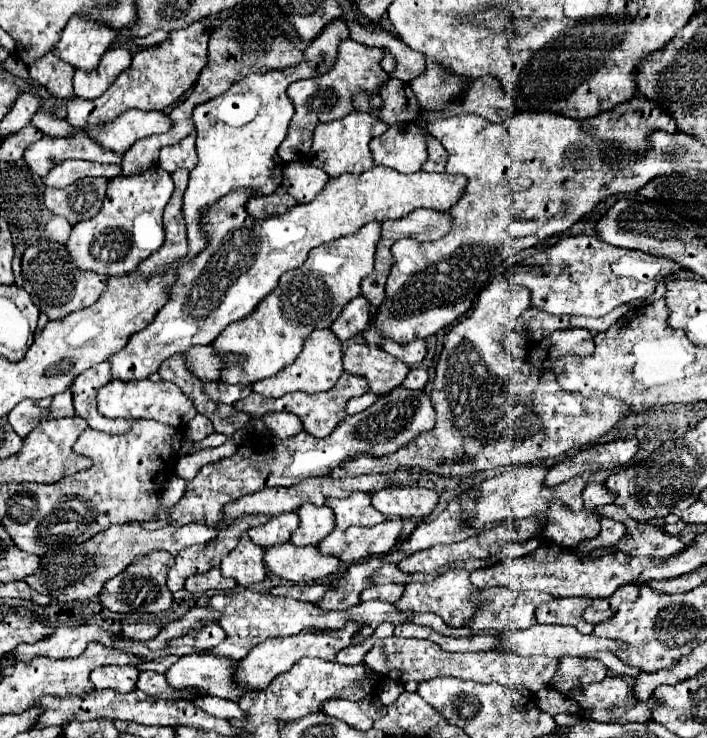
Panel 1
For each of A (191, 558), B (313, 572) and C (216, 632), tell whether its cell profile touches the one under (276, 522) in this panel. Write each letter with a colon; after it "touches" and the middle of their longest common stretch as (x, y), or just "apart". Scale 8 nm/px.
A: touches (260, 524)
B: touches (277, 544)
C: apart

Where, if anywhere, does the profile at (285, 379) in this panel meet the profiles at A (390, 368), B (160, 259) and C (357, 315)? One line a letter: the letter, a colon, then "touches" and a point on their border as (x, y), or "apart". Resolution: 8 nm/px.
A: touches (341, 357)
B: apart
C: touches (336, 336)

